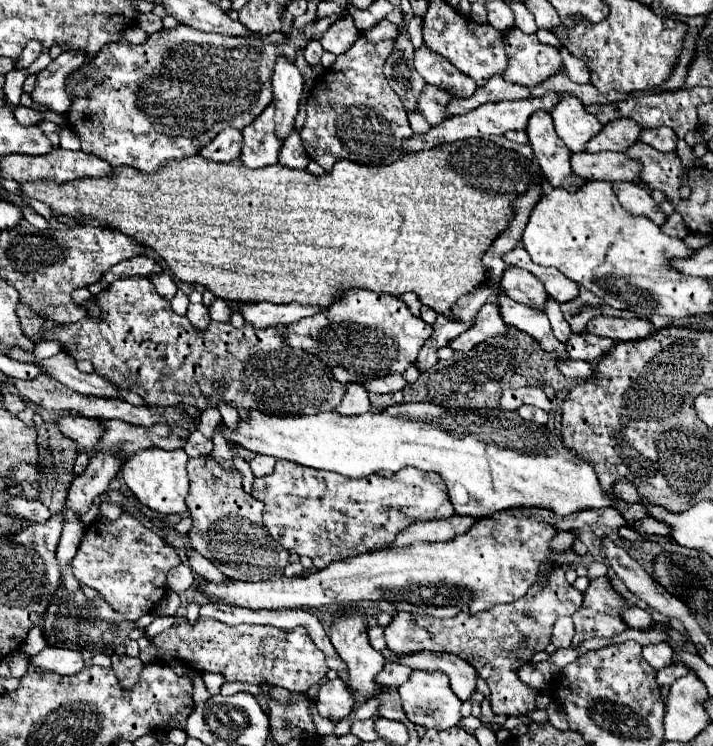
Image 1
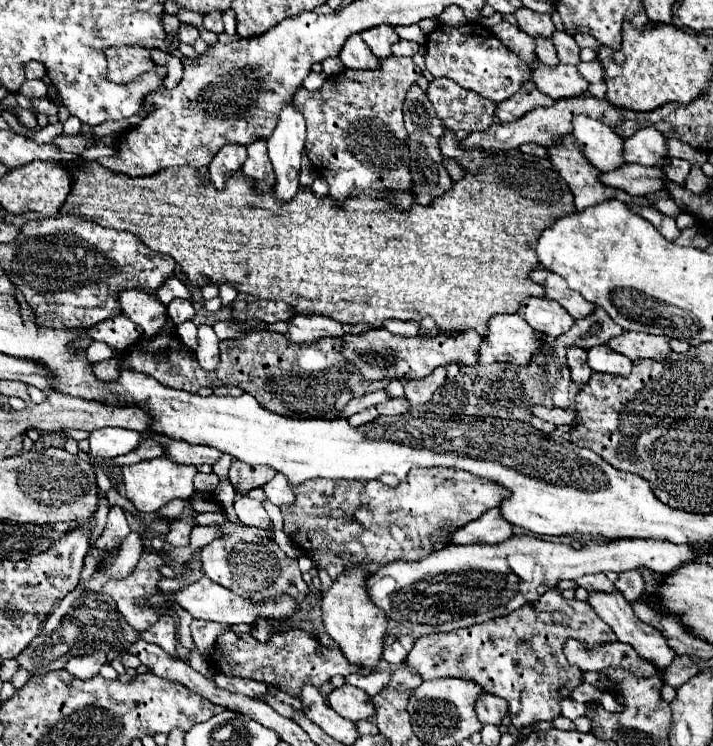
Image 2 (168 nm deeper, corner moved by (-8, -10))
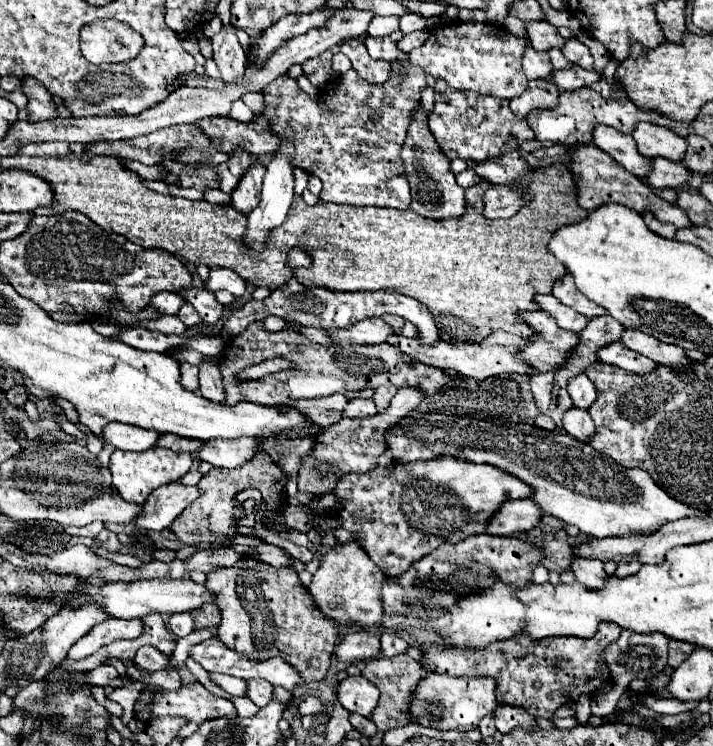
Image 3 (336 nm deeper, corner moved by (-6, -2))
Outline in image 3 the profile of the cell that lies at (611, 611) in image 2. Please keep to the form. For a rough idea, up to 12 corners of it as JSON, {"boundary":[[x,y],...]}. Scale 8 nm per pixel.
{"boundary":[[572,555],[570,569],[590,589],[600,589],[608,577],[604,563]]}

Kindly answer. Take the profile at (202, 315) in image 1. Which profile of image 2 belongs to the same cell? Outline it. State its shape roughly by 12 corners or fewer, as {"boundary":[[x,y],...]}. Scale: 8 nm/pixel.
{"boundary":[[198,325],[196,357],[204,369],[218,365],[218,335]]}

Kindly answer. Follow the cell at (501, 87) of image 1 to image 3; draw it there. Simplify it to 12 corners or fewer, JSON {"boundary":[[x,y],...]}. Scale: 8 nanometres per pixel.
{"boundary":[[530,81],[510,101],[518,117],[558,103],[558,87],[550,81]]}

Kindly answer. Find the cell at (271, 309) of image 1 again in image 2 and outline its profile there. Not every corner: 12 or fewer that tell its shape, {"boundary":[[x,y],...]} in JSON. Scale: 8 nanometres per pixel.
{"boundary":[[320,315],[288,319],[286,339],[312,343],[372,327],[346,325]]}

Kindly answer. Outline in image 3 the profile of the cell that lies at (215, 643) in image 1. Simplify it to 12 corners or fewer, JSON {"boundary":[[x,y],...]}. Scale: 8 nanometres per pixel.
{"boundary":[[354,631],[336,647],[344,663],[380,655],[380,637]]}

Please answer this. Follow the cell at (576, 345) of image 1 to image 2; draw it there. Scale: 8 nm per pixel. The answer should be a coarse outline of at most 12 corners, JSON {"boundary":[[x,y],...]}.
{"boundary":[[606,345],[588,349],[592,371],[630,375],[632,361]]}

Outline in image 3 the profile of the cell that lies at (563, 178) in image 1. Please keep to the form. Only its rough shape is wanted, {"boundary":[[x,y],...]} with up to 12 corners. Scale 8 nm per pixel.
{"boundary":[[596,145],[572,147],[578,203],[650,211],[678,229],[692,225]]}

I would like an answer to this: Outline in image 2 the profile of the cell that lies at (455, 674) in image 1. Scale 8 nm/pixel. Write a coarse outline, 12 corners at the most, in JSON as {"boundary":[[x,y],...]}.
{"boundary":[[488,691],[478,697],[476,715],[480,723],[500,725],[508,703]]}

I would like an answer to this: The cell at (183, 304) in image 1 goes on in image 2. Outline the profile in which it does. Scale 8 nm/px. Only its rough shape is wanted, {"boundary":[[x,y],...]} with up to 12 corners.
{"boundary":[[186,321],[176,328],[188,349],[197,348],[197,327]]}

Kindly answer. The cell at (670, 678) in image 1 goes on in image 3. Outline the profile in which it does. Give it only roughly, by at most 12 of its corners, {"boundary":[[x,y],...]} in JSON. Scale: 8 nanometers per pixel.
{"boundary":[[670,641],[668,665],[676,669],[694,651],[694,645]]}

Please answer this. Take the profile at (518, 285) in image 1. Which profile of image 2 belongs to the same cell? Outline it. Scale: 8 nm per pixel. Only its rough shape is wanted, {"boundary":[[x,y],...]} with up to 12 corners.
{"boundary":[[528,297],[518,315],[556,339],[574,325],[558,303]]}

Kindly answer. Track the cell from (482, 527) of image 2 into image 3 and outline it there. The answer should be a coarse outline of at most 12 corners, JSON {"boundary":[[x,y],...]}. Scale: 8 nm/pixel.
{"boundary":[[532,499],[508,501],[492,517],[488,533],[530,531],[544,513]]}

